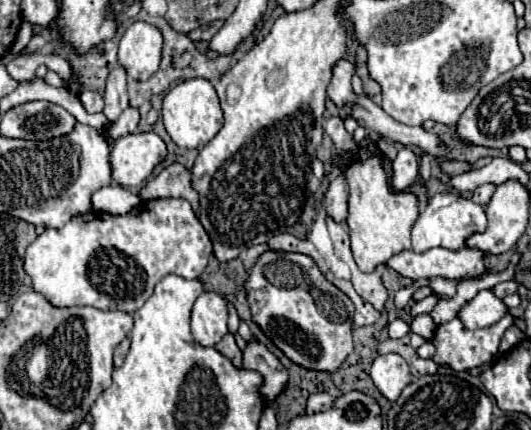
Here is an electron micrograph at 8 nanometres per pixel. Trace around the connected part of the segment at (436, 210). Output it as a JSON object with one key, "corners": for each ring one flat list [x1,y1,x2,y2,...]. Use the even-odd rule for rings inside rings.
{"corners":[[441,192,431,198,427,208,419,214,419,218,413,224,413,250,419,254,435,246,447,250,463,250,465,240,471,234,483,232,485,228,487,228,487,216,479,204,461,198,457,192]]}

